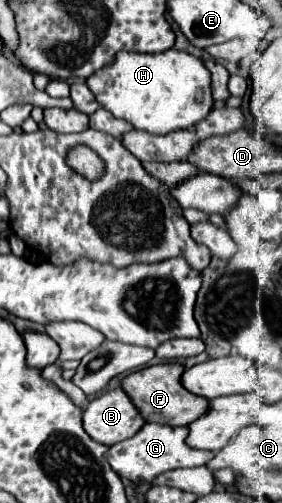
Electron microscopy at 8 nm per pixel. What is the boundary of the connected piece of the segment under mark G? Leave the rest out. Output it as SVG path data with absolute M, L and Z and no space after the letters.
M146 422L142 426L142 430L124 442L114 444L108 454L106 460L112 466L112 470L120 476L120 478L128 478L132 482L146 482L152 484L160 474L174 470L174 468L192 468L192 466L204 466L212 460L214 452L206 452L206 450L194 450L190 448L184 440L188 436L188 428L172 428L166 424L154 424L154 422Z

